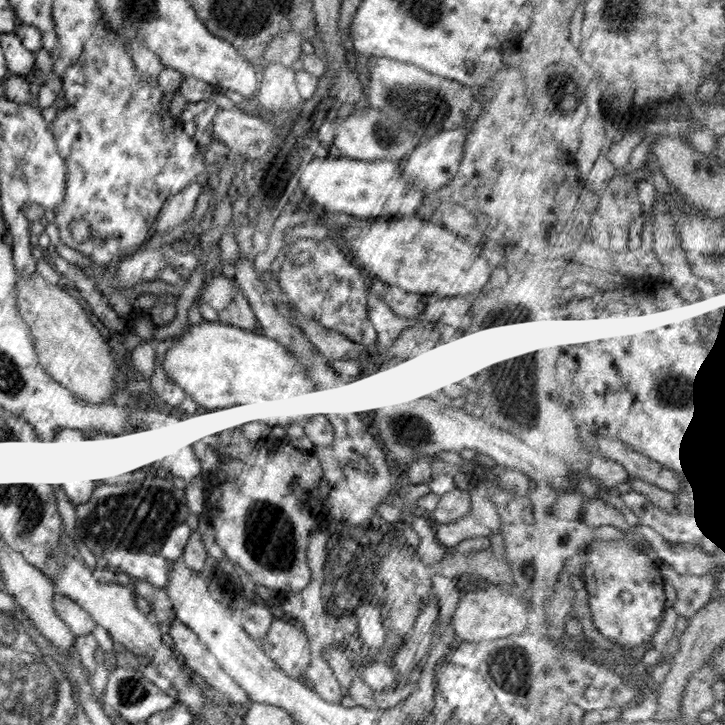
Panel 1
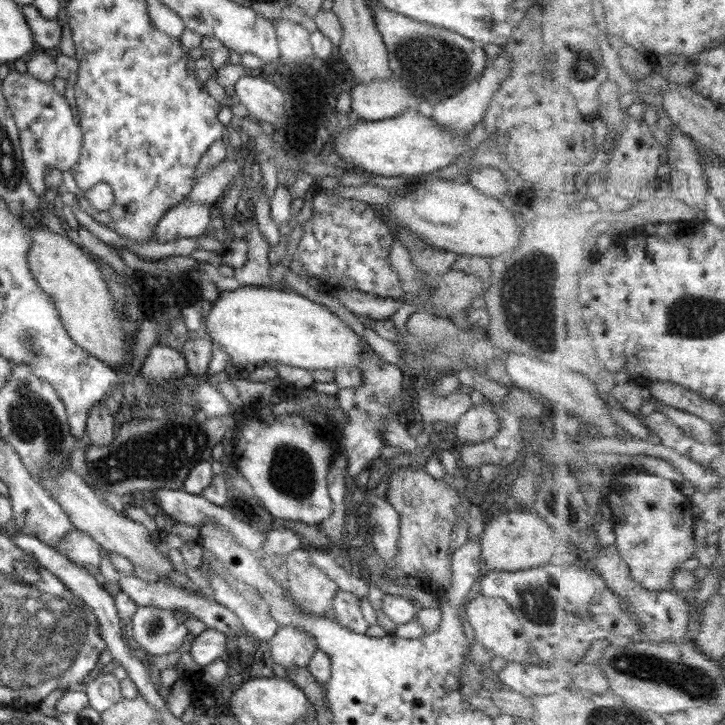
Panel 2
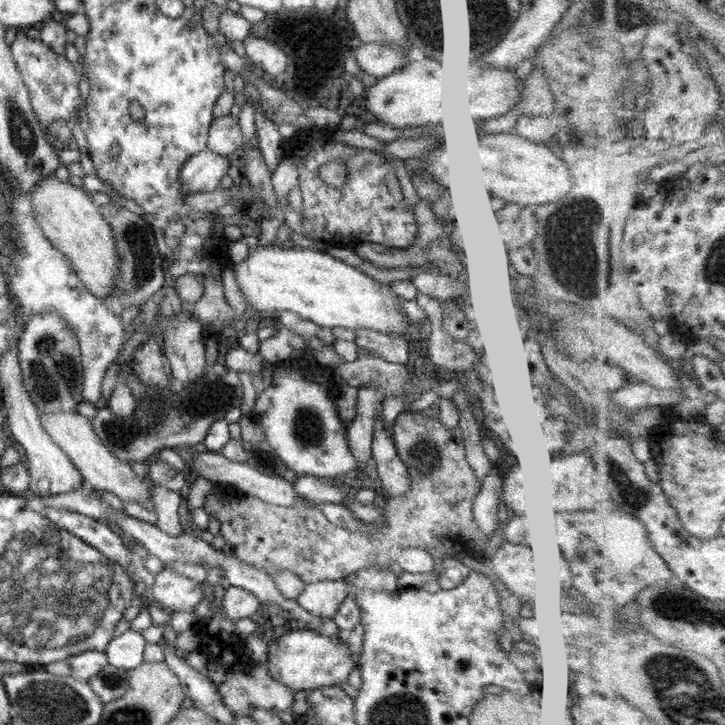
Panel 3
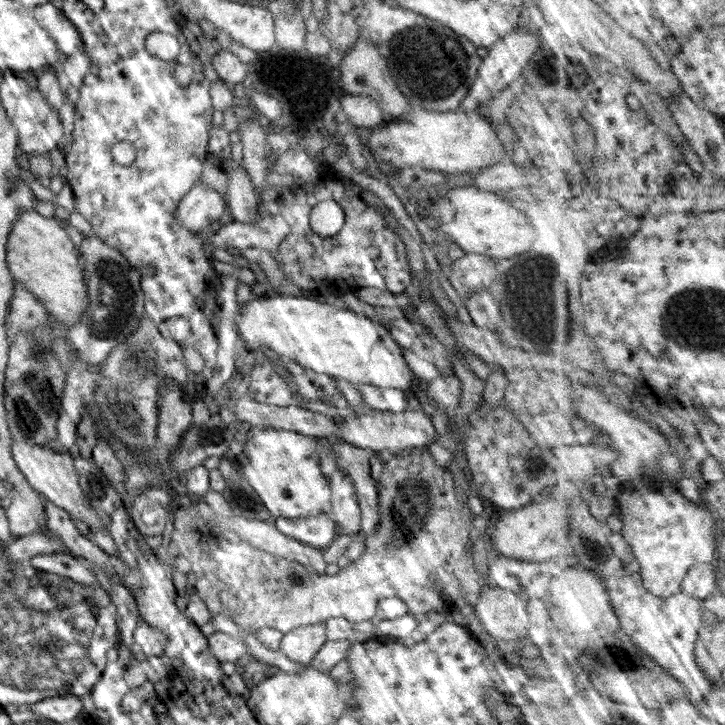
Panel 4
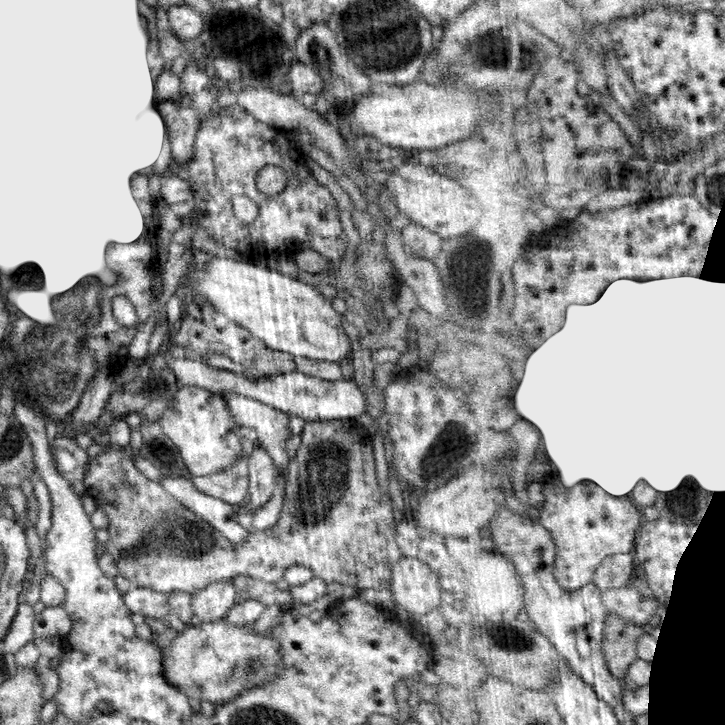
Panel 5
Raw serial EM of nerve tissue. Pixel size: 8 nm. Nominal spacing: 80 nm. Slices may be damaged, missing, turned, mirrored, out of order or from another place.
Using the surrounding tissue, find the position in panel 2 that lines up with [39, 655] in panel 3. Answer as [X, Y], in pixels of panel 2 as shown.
[18, 695]

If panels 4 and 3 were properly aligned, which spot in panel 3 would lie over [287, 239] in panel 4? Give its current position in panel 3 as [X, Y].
[297, 194]

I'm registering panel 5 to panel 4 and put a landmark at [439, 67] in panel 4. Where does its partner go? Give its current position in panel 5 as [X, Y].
[393, 40]

